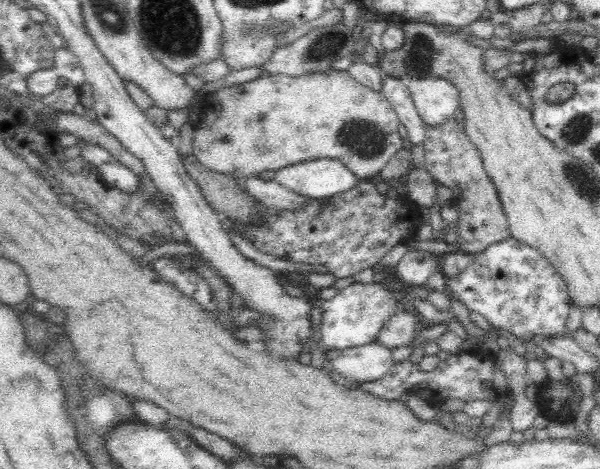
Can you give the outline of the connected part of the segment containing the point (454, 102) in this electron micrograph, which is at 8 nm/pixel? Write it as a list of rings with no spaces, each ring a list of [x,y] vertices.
[[[423,75],[408,79],[406,85],[424,124],[445,123],[460,107],[459,91],[451,80]]]

